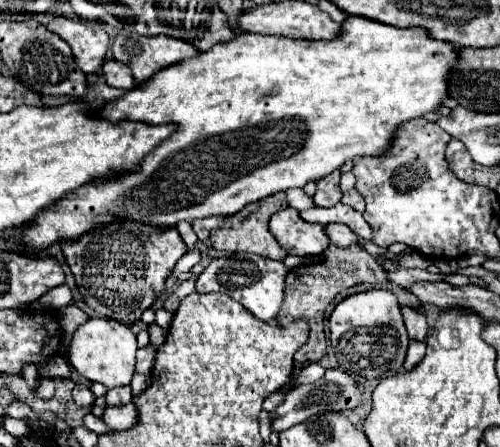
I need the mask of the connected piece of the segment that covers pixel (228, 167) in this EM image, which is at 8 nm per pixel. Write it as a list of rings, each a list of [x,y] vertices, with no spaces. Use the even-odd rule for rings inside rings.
[[[346,17],[342,23],[342,33],[338,33],[338,39],[330,41],[302,41],[302,39],[290,39],[290,37],[274,37],[274,35],[254,35],[254,33],[240,33],[232,37],[230,41],[222,41],[214,45],[208,51],[202,51],[198,57],[186,59],[178,65],[170,65],[168,69],[162,69],[146,81],[144,85],[136,85],[130,89],[124,97],[116,99],[114,103],[108,103],[100,115],[112,123],[118,123],[122,119],[132,119],[132,121],[146,121],[150,125],[164,125],[164,123],[176,123],[178,129],[176,133],[160,143],[146,159],[142,161],[138,171],[126,173],[122,177],[116,177],[112,181],[92,181],[86,185],[86,189],[78,189],[76,193],[68,195],[66,199],[58,201],[58,205],[50,207],[48,213],[42,213],[40,217],[34,219],[34,225],[28,227],[26,235],[22,241],[30,249],[46,249],[56,241],[64,239],[78,239],[86,231],[110,223],[112,217],[120,219],[134,219],[142,221],[146,225],[158,225],[158,227],[174,227],[178,221],[194,221],[200,217],[210,217],[210,215],[234,215],[238,213],[244,205],[260,201],[272,193],[286,191],[292,187],[304,187],[308,181],[318,181],[320,177],[330,175],[334,169],[342,167],[346,161],[354,157],[378,157],[390,149],[394,141],[396,129],[416,117],[424,117],[426,113],[438,111],[442,103],[450,97],[450,91],[446,89],[446,73],[450,73],[450,65],[454,65],[454,45],[446,41],[436,41],[432,39],[426,29],[394,29],[392,25],[382,25],[380,21],[370,21],[366,17]]]

